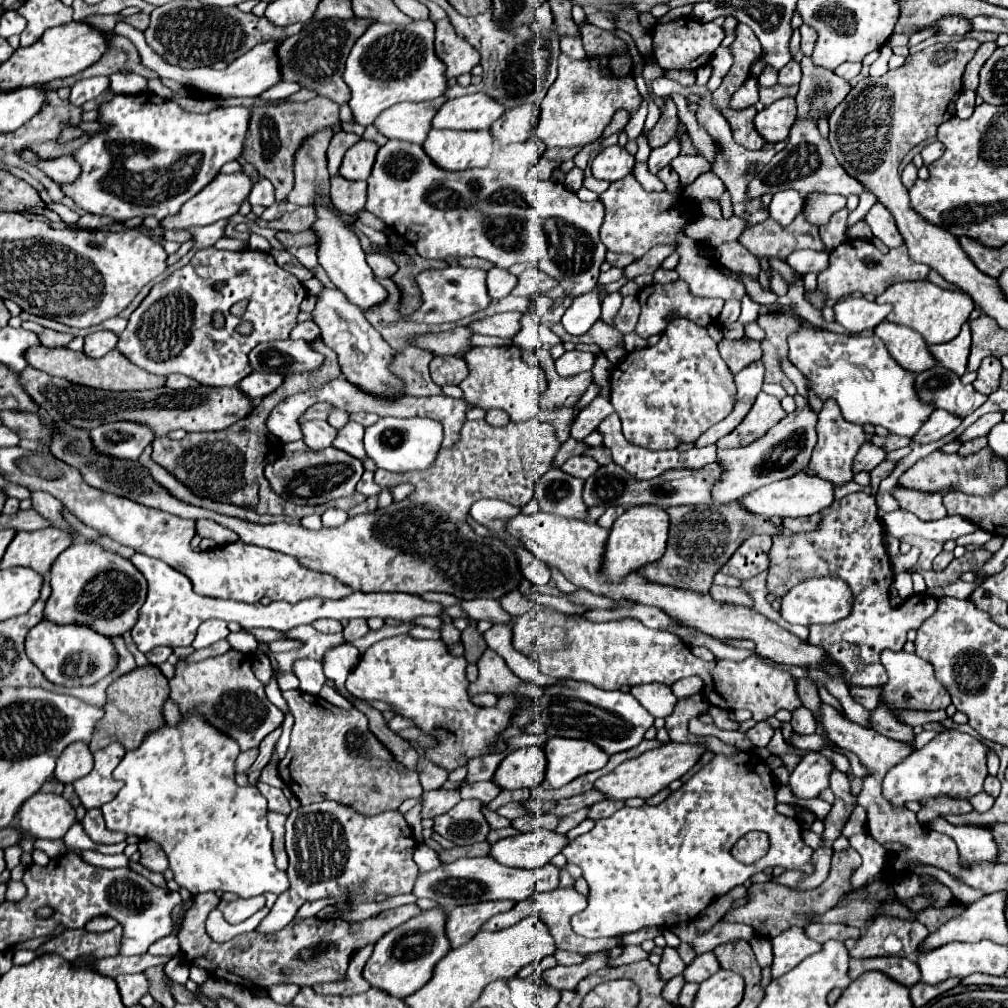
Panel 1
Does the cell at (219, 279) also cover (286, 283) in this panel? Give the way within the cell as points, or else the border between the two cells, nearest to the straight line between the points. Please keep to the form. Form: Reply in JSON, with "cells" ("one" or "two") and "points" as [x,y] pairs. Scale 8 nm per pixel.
{"cells":"one","points":[[229,274],[229,264],[254,264]]}

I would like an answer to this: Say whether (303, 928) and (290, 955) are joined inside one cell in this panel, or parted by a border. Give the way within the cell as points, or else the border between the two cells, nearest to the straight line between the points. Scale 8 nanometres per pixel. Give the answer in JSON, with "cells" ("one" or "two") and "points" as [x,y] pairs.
{"cells":"one","points":[[292,953]]}

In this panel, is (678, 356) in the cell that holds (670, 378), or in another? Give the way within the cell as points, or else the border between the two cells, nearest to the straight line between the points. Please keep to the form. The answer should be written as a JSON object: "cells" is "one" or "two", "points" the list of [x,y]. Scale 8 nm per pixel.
{"cells":"one","points":[[669,368]]}

